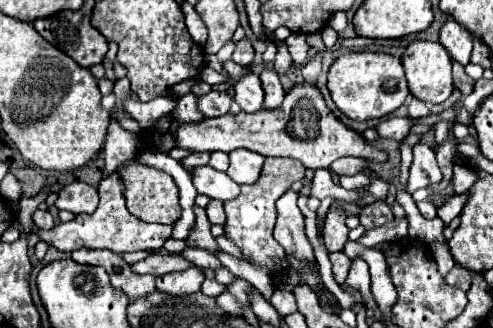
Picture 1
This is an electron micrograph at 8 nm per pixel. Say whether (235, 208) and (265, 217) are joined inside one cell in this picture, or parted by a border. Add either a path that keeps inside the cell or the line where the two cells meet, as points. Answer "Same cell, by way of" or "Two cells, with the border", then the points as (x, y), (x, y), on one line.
Same cell, by way of (242, 201), (264, 218)

